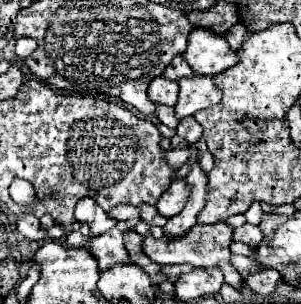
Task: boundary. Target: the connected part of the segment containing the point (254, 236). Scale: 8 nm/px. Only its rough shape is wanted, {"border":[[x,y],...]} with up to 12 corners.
{"border":[[256,225],[234,229],[234,241],[254,247],[262,241]]}

